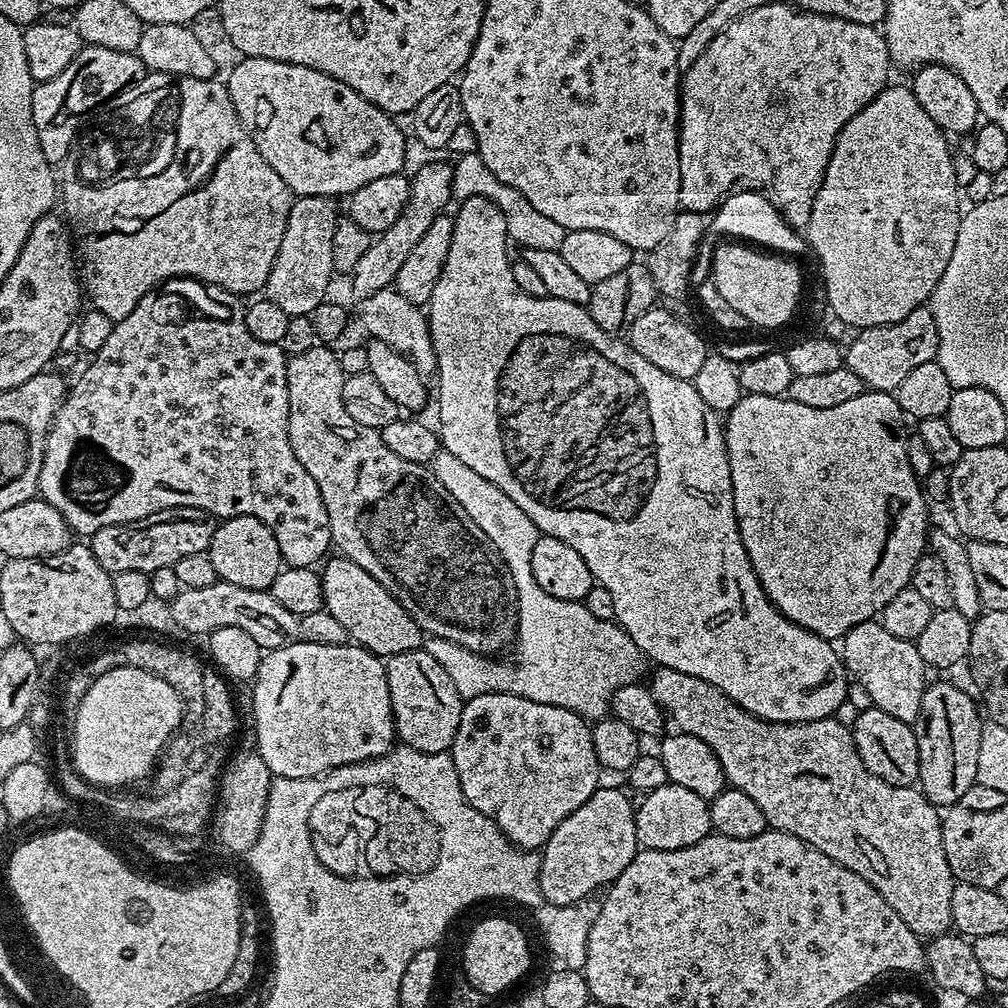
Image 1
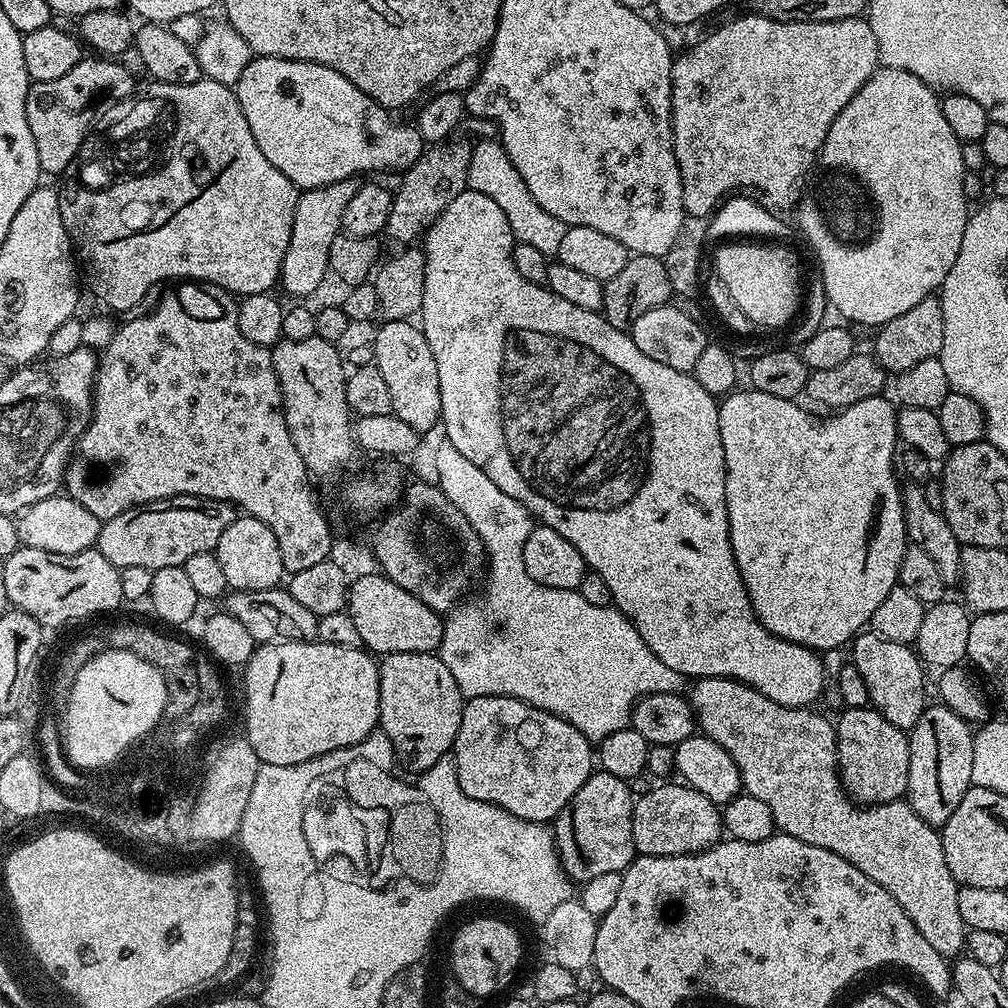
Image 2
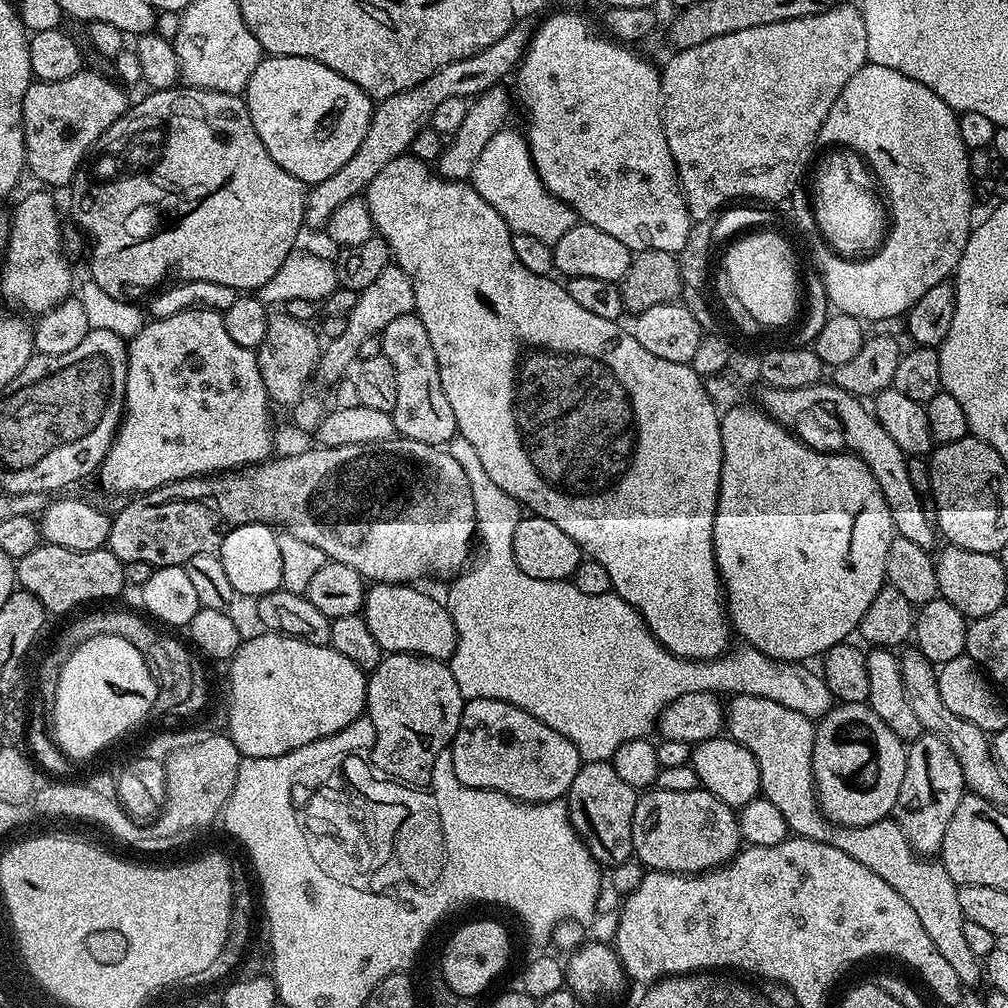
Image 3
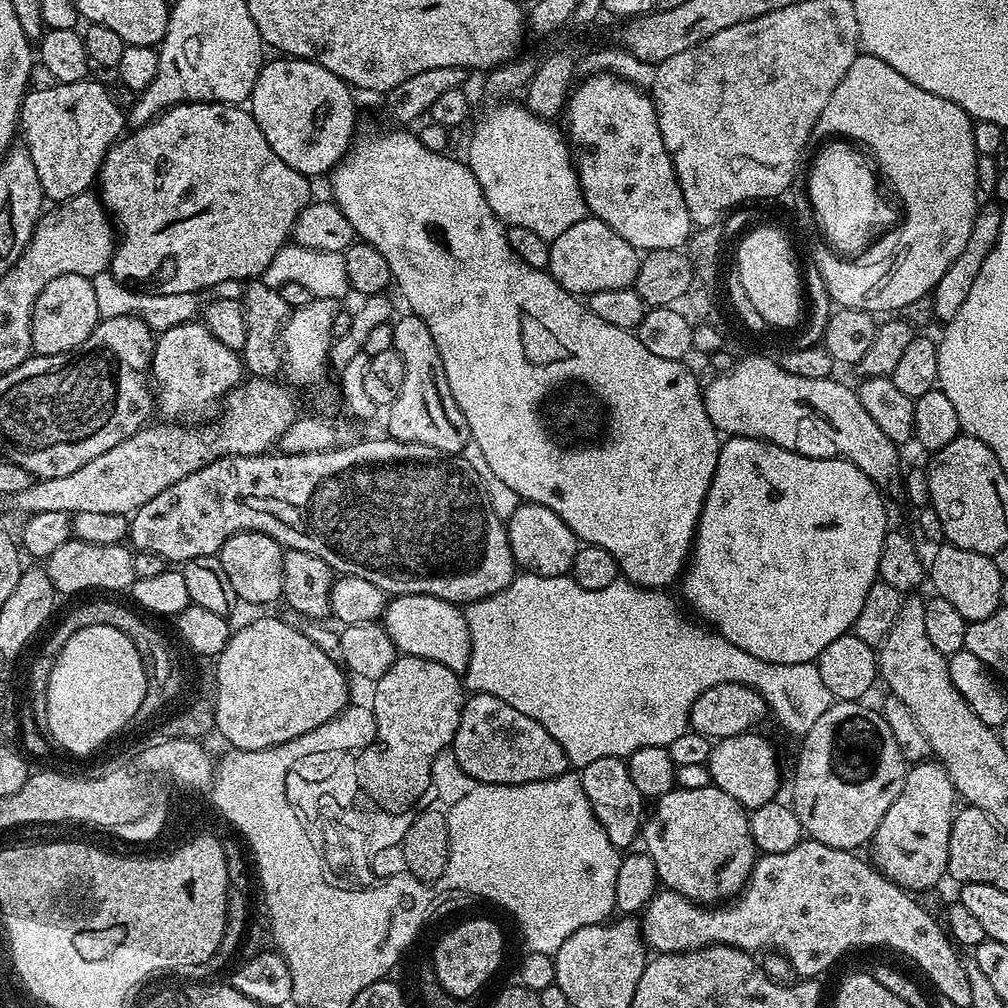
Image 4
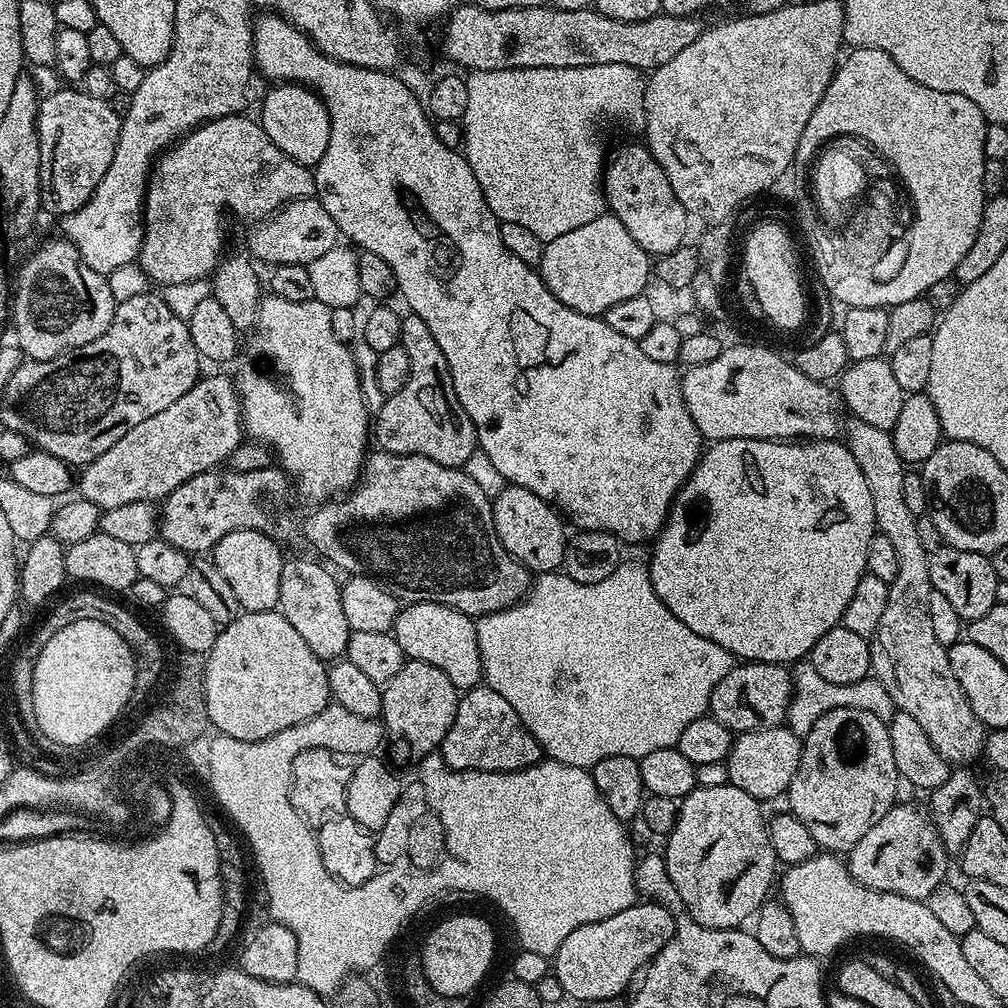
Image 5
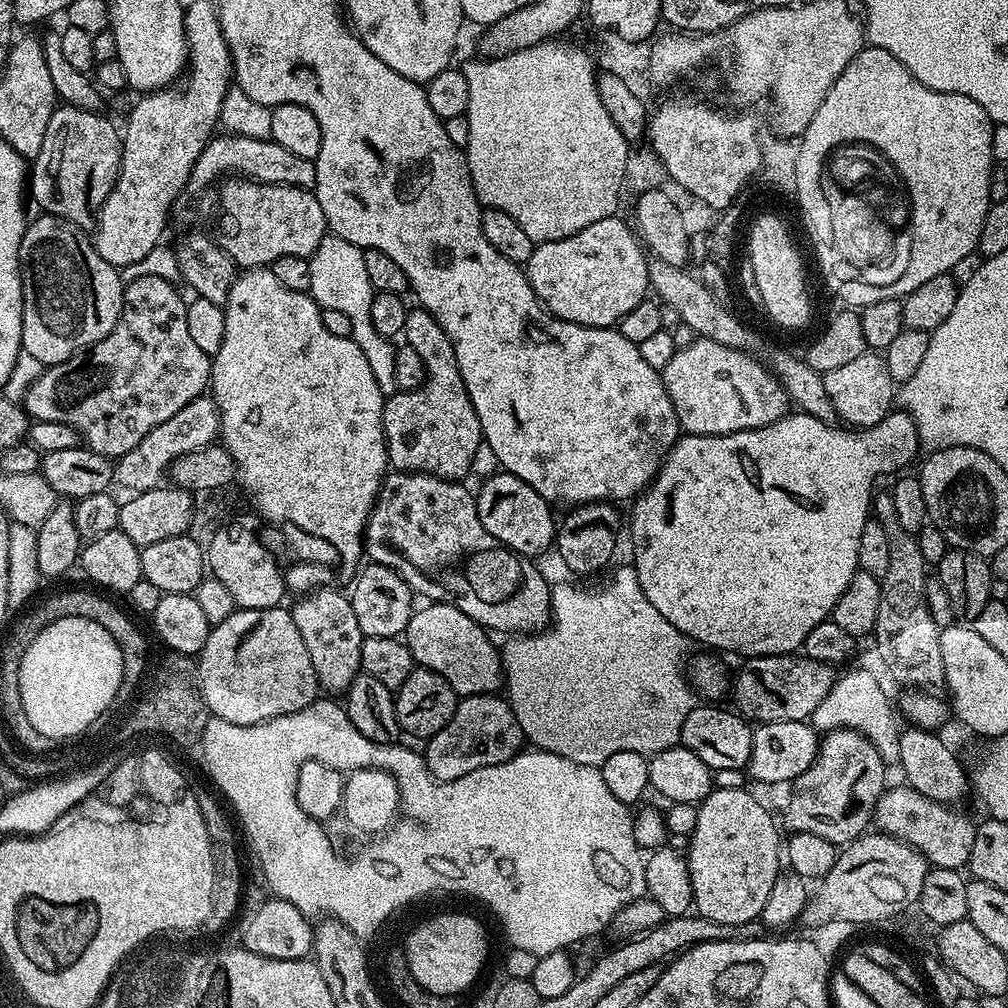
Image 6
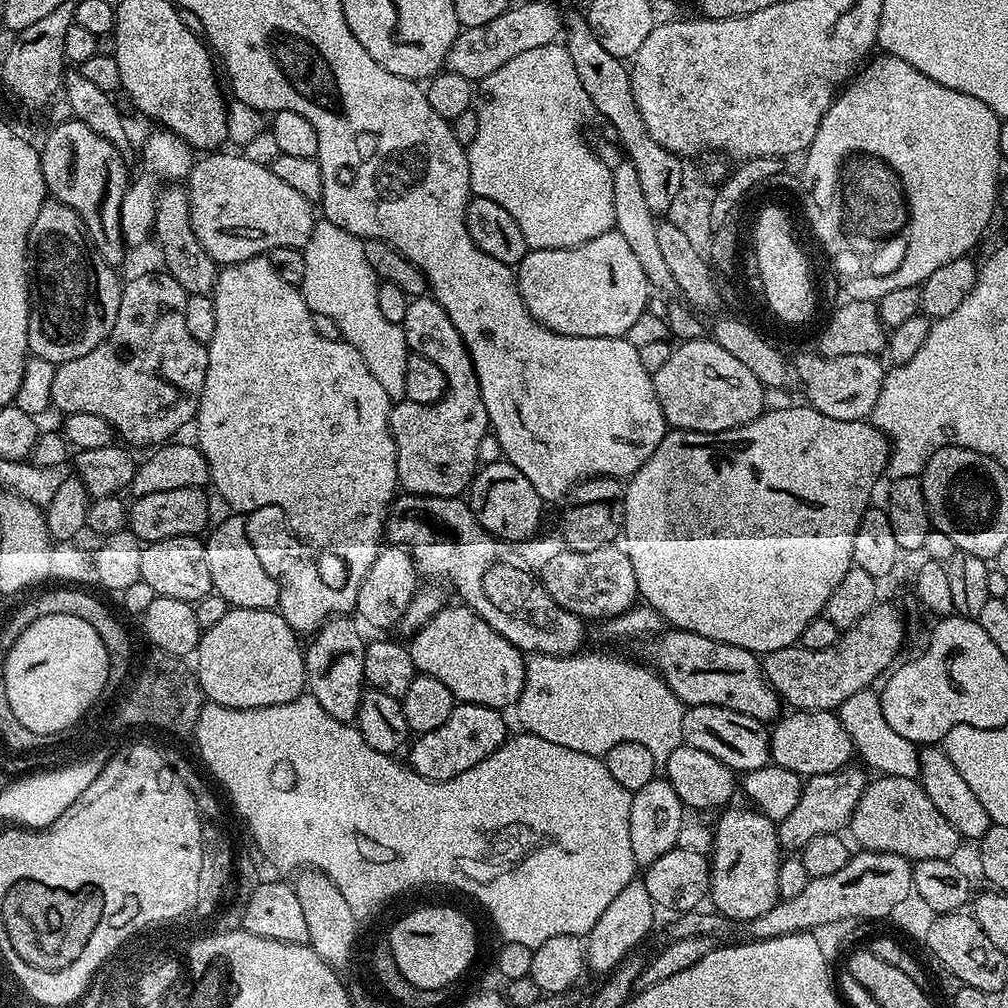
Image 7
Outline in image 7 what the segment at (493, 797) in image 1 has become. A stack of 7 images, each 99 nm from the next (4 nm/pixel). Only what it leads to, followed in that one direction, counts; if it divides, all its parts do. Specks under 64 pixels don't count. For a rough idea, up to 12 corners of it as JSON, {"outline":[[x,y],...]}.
{"outline":[[457,703],[411,741],[408,767],[449,780],[490,758],[510,729],[498,708]]}

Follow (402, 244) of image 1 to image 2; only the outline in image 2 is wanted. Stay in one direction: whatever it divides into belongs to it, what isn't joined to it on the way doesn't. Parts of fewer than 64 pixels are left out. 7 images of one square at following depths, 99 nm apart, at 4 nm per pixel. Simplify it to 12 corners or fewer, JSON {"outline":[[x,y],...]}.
{"outline":[[473,147],[425,149],[395,189],[385,235],[413,243],[467,191]]}

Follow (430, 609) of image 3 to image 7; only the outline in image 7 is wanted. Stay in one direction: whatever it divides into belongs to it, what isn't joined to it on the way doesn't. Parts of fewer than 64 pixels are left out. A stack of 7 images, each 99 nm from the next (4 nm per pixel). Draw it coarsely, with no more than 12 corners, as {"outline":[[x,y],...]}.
{"outline":[[473,608],[411,637],[417,673],[461,704],[511,709],[525,653]]}

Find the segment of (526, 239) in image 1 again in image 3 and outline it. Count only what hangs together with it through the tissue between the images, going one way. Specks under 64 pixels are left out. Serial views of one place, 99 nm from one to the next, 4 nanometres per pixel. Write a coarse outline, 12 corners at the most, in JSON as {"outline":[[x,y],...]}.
{"outline":[[494,134],[470,183],[510,231],[556,244],[578,222],[523,135]]}

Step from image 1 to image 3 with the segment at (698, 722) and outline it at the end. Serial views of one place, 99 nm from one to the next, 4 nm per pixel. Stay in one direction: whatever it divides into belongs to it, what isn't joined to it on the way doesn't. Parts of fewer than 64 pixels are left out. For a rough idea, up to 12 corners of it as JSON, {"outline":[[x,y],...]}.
{"outline":[[732,696],[726,732],[758,762],[789,833],[833,844],[890,882],[965,986],[958,886],[895,819],[824,817],[816,724],[770,698]]}

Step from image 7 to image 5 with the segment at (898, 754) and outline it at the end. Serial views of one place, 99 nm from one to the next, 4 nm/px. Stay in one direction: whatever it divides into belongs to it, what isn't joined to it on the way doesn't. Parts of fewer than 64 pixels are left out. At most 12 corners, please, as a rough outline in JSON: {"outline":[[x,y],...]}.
{"outline":[[811,662],[791,669],[787,727],[801,738],[835,708],[870,710],[894,705],[875,678],[826,682]]}

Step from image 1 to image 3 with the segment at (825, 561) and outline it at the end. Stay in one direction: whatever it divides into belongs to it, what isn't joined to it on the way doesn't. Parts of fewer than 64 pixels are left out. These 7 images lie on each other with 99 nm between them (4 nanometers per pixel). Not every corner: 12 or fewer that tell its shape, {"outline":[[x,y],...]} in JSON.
{"outline":[[720,417],[726,615],[823,657],[887,581],[874,474]]}

